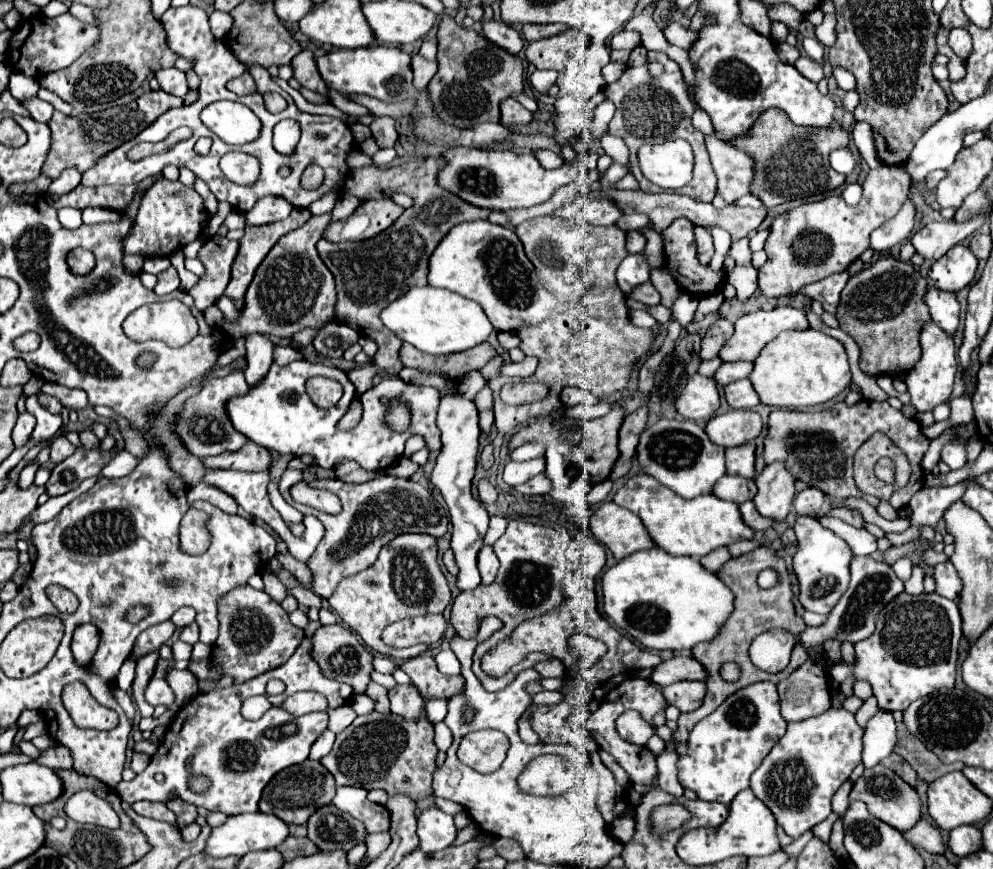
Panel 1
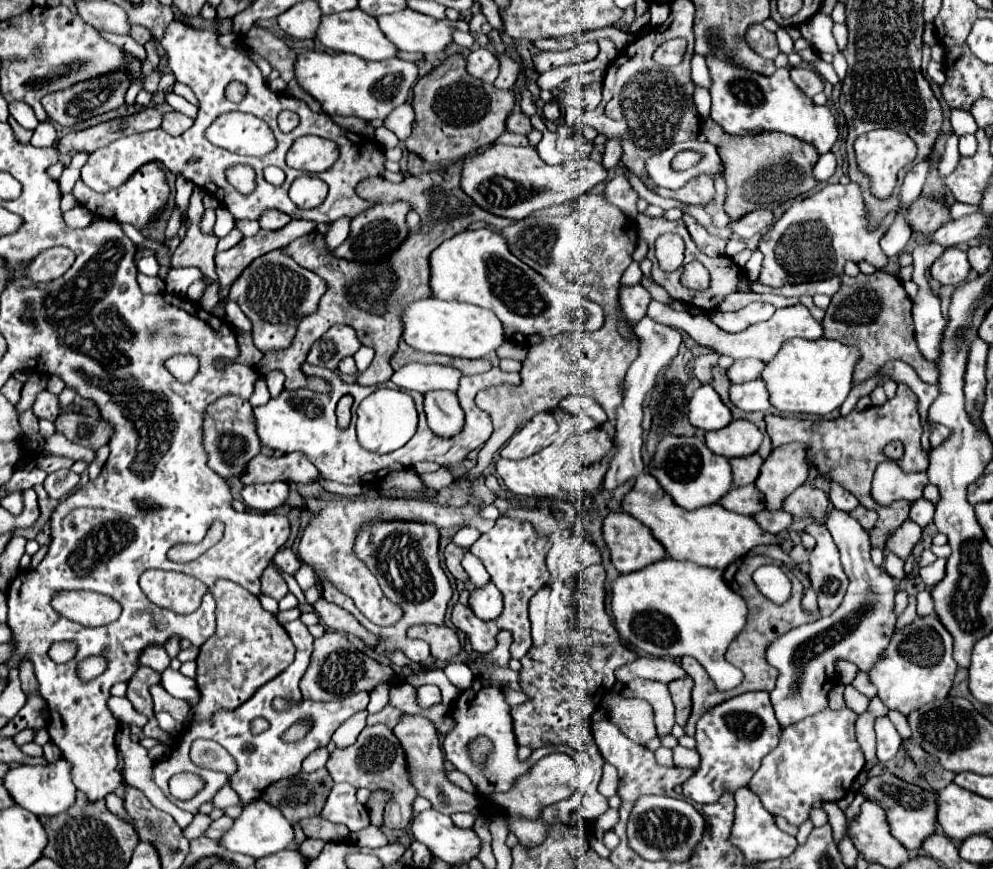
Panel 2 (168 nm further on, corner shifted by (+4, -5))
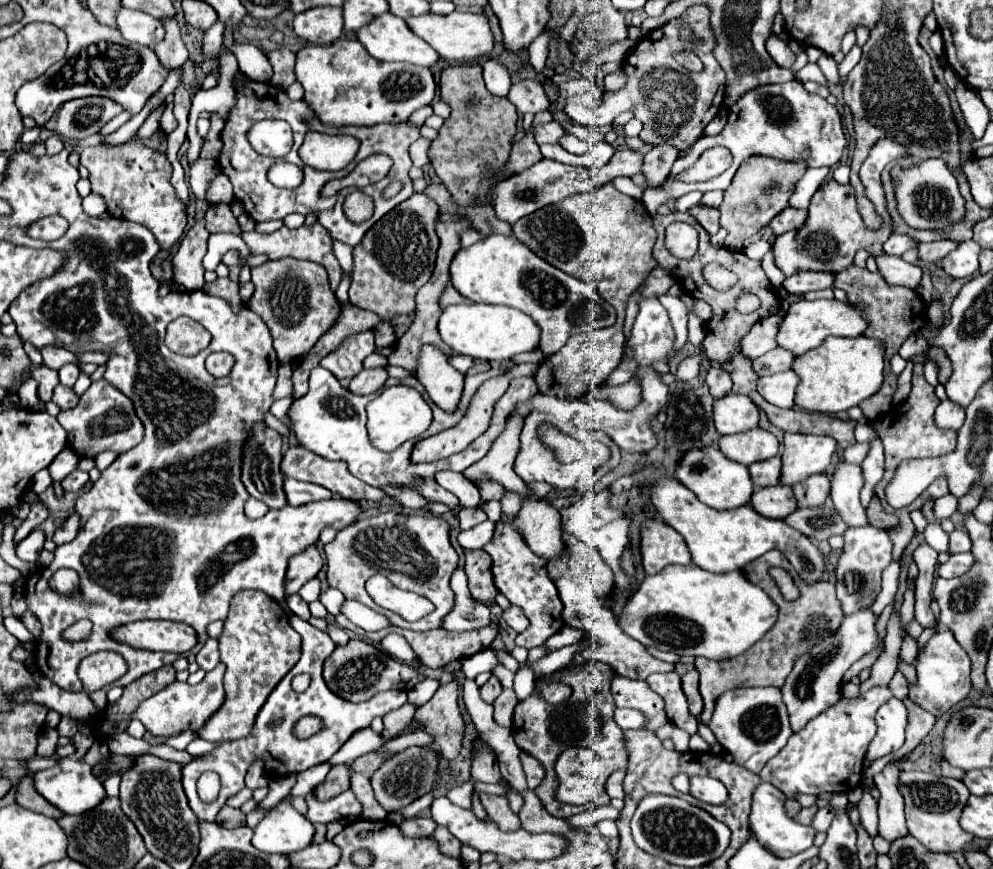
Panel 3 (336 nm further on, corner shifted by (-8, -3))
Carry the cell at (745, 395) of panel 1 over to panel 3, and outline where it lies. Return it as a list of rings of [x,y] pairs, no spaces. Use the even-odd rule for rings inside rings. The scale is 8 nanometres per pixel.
[[[783,371],[783,373],[775,373],[775,375],[767,375],[761,377],[757,383],[757,391],[773,405],[777,407],[793,407],[795,405],[795,391],[799,385],[799,377],[797,373],[791,371]]]

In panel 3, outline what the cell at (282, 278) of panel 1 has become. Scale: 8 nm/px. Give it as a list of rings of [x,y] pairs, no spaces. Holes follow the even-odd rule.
[[[293,257],[267,261],[251,269],[251,281],[255,293],[247,305],[265,319],[281,363],[291,363],[295,357],[309,353],[319,337],[337,323],[341,307],[329,287],[327,271],[319,263],[297,261]]]

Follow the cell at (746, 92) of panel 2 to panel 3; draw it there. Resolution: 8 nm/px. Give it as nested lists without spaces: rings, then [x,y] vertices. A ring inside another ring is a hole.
[[[795,79],[791,83],[781,83],[781,85],[763,85],[763,87],[757,87],[755,91],[749,91],[749,95],[743,95],[739,99],[739,103],[735,103],[731,107],[729,121],[719,135],[697,139],[695,145],[691,147],[691,153],[685,159],[677,159],[673,163],[669,177],[663,181],[663,185],[647,187],[643,191],[643,205],[651,215],[655,215],[659,205],[675,201],[689,191],[695,191],[695,189],[703,191],[703,193],[713,191],[713,189],[723,191],[729,187],[739,165],[755,155],[775,157],[775,159],[783,159],[783,161],[805,161],[807,167],[833,167],[835,163],[839,163],[845,143],[847,141],[843,135],[841,117],[839,117],[837,109],[833,105],[829,105],[825,99],[821,99],[819,95],[805,91],[803,83],[799,83]],[[715,145],[727,147],[733,155],[733,165],[723,175],[709,179],[705,183],[673,181],[673,177],[679,175],[681,171],[685,171],[687,167],[691,167],[703,155],[703,151],[707,151]]]

